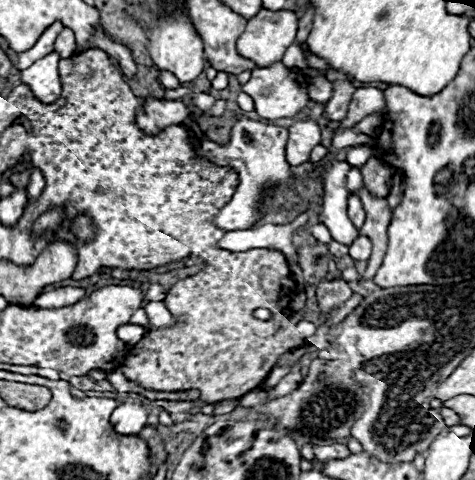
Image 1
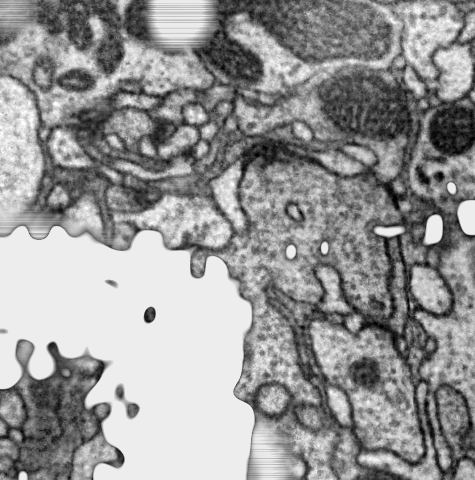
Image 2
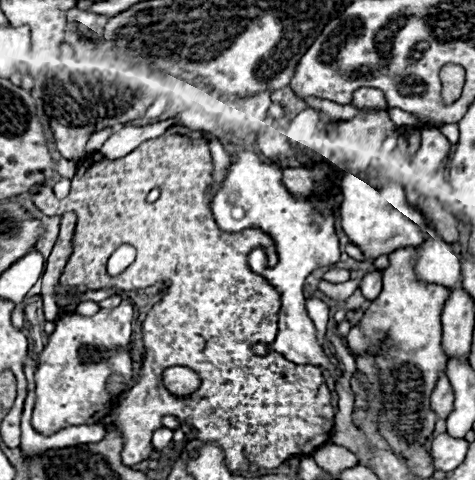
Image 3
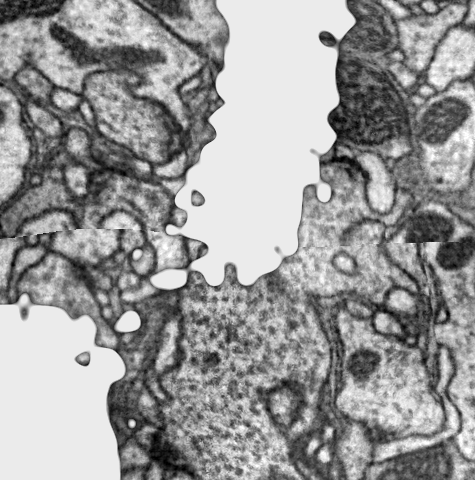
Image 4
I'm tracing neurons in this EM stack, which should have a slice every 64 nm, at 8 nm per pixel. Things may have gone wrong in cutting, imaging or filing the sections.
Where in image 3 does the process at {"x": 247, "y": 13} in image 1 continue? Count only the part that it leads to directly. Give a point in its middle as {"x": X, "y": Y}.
{"x": 458, "y": 322}

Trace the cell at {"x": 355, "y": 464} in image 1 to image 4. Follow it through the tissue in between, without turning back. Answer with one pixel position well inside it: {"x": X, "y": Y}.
{"x": 421, "y": 36}

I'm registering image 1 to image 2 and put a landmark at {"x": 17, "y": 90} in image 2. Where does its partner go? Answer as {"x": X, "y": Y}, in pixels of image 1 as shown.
{"x": 443, "y": 73}

